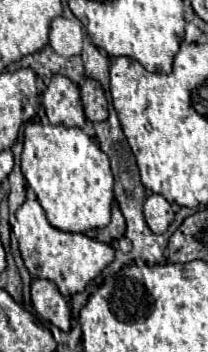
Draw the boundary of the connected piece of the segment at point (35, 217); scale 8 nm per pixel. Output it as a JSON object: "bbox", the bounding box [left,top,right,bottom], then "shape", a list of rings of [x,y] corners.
{"bbox":[17,198,115,298],"shape":[[[27,198],[23,202],[23,206],[17,210],[17,220],[21,228],[19,252],[25,262],[25,268],[33,278],[45,278],[55,282],[65,298],[85,290],[85,286],[97,274],[101,274],[101,270],[115,258],[115,250],[109,244],[93,240],[85,234],[71,234],[53,228],[47,222],[41,204],[35,198]]]}

